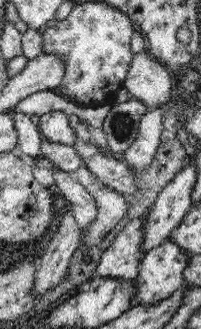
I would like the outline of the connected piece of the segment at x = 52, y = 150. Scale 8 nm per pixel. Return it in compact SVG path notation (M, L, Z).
M32 115L31 120L41 134L40 156L47 159L55 168L69 173L78 170L83 165L83 161L74 145L67 145L66 143L59 143L47 137L43 131L40 131L40 117Z

